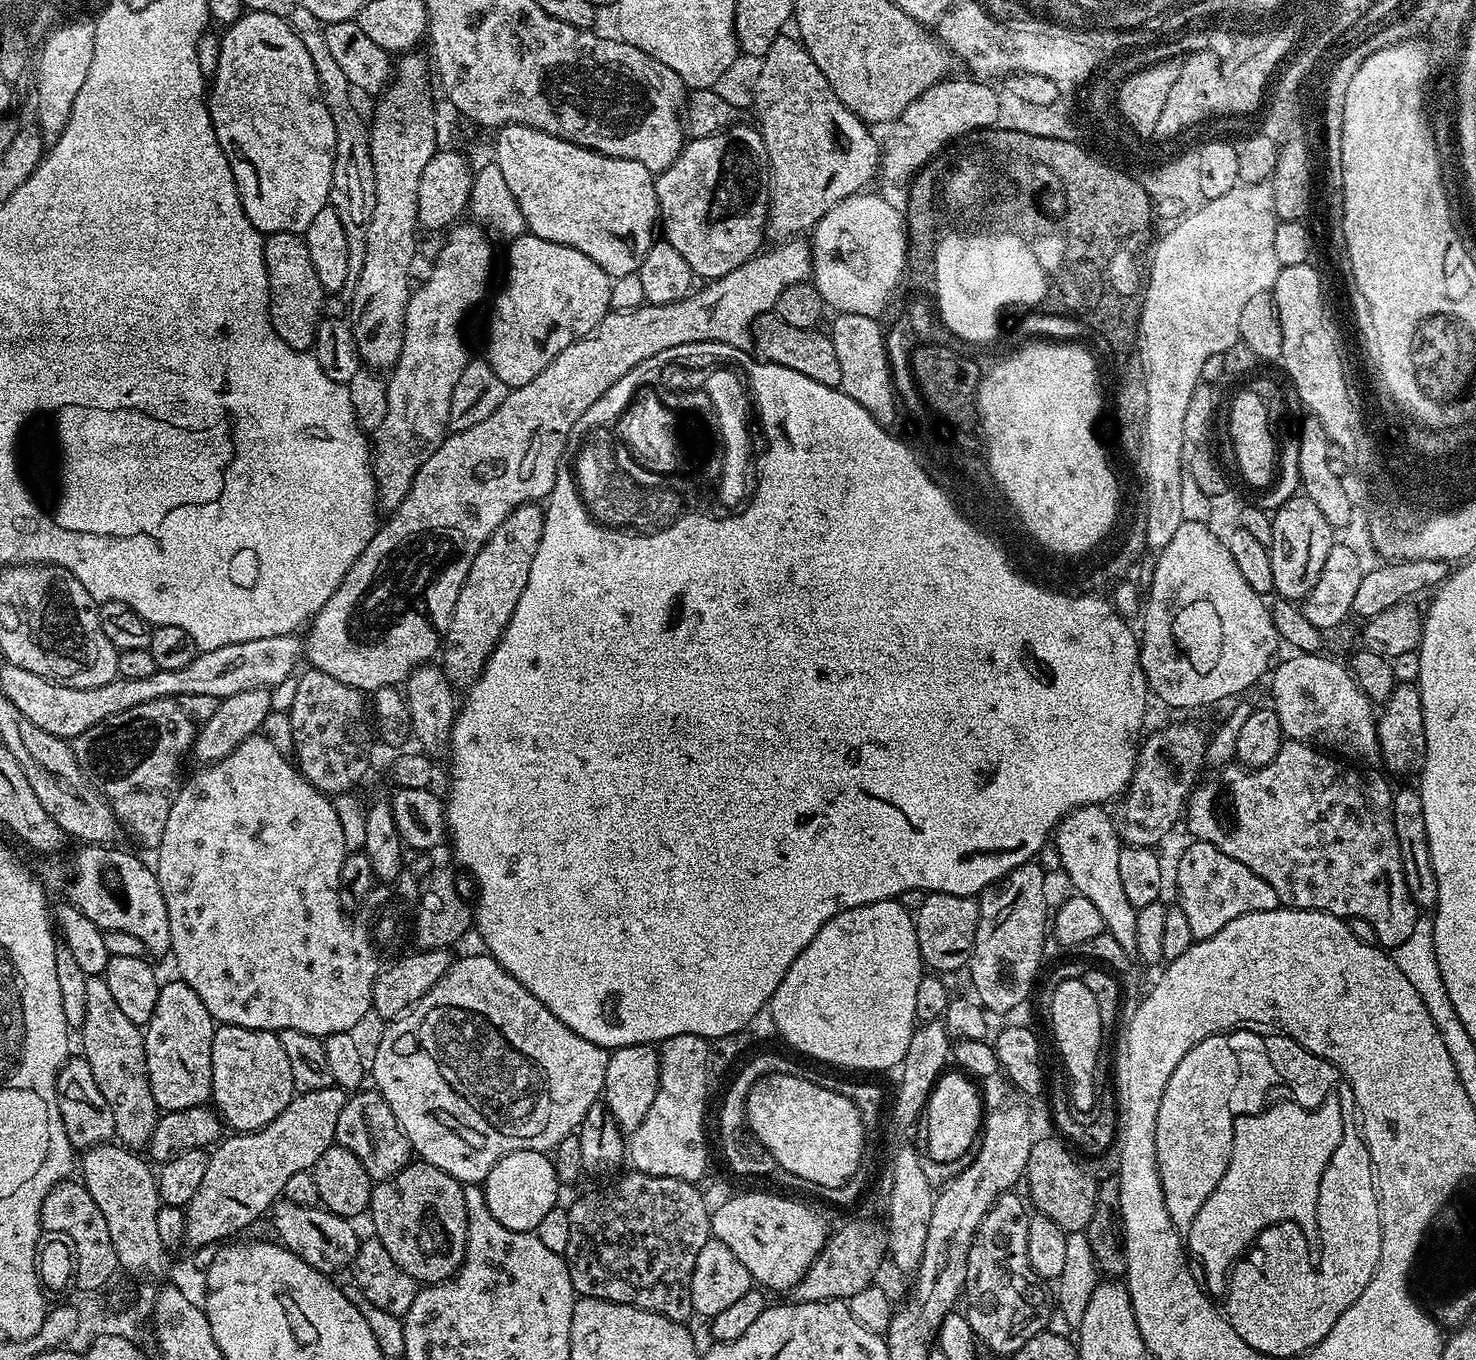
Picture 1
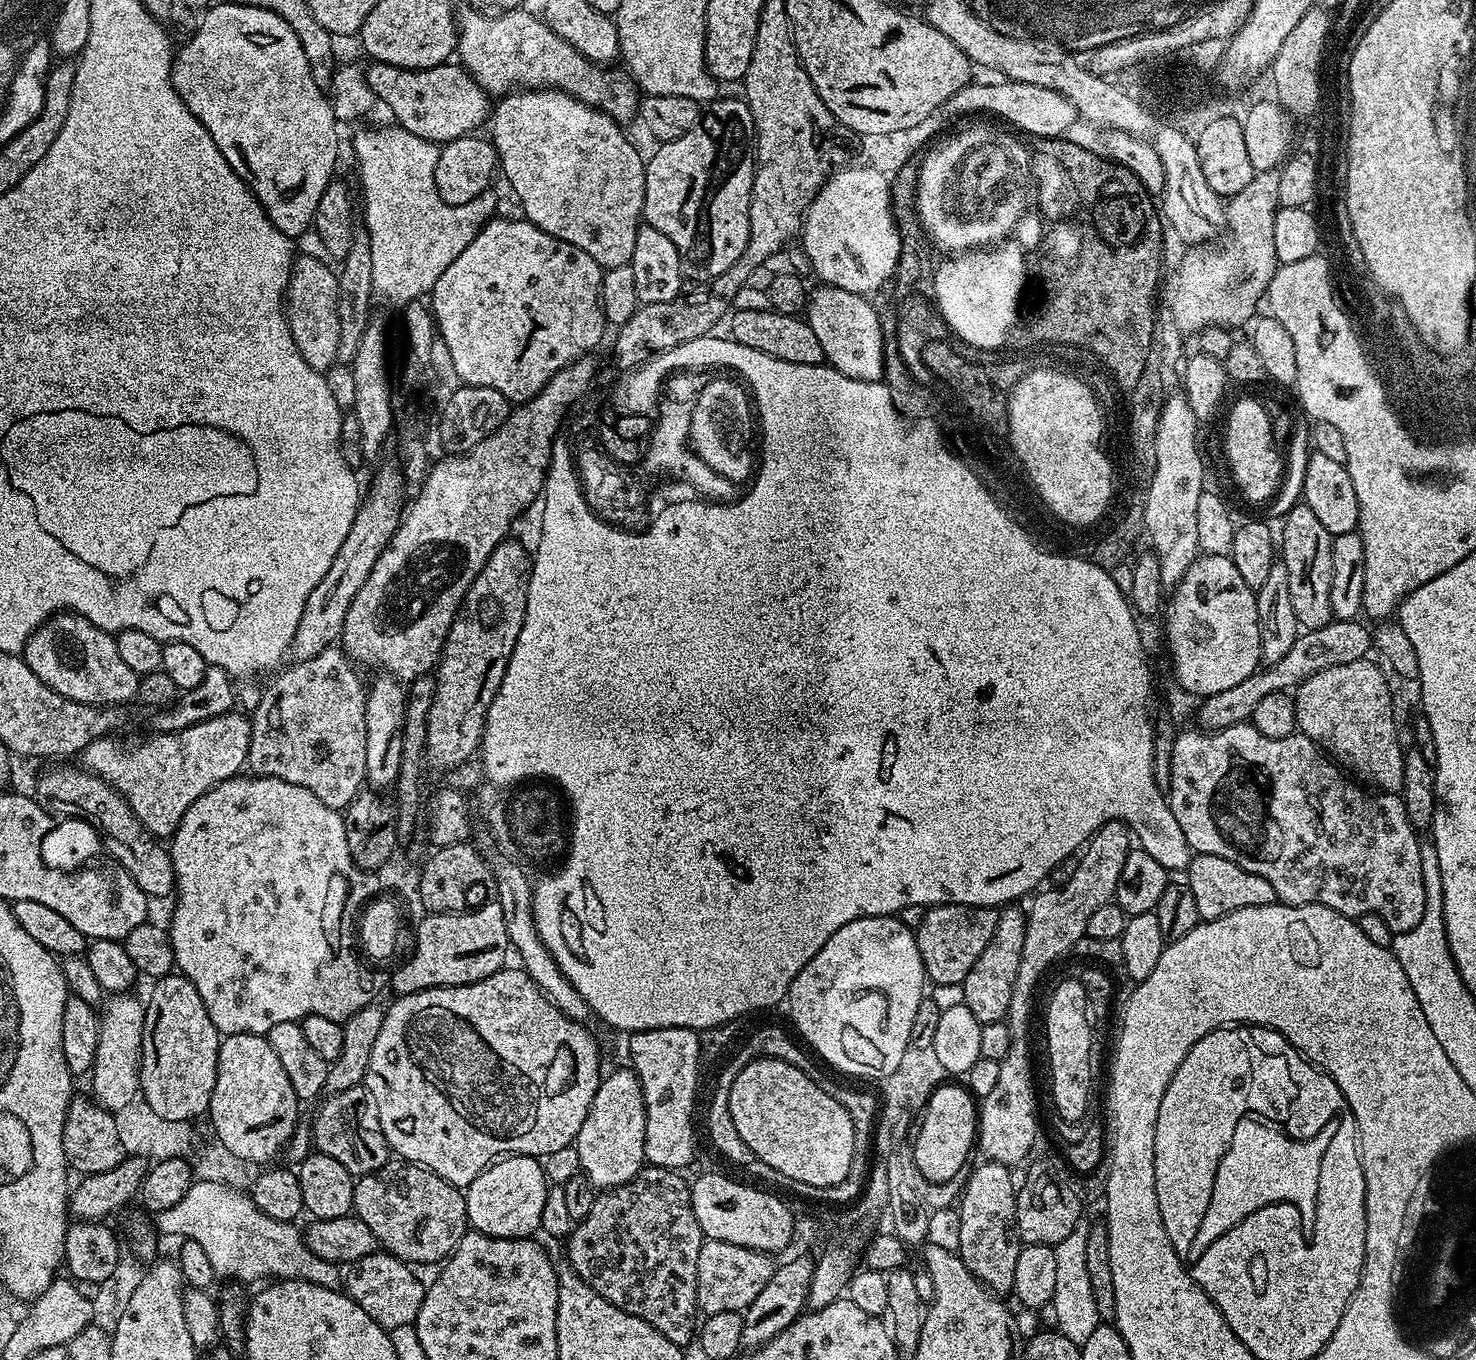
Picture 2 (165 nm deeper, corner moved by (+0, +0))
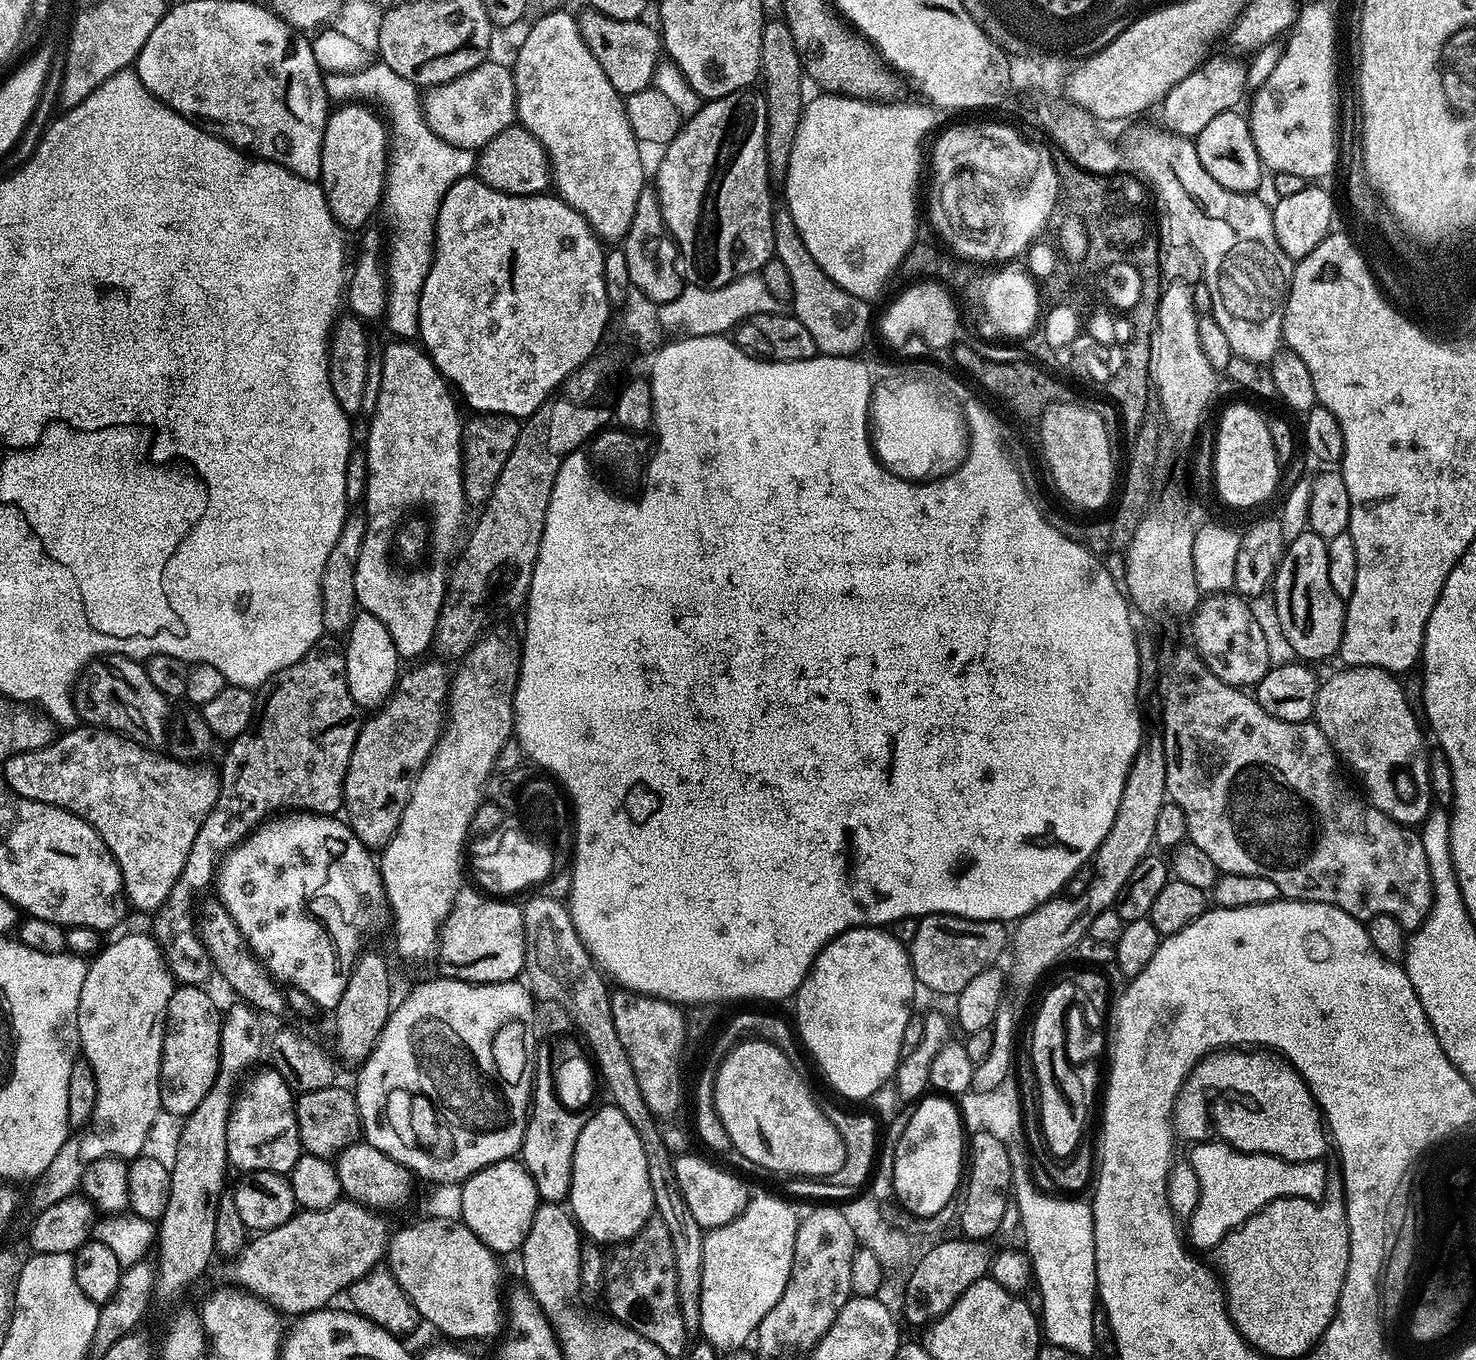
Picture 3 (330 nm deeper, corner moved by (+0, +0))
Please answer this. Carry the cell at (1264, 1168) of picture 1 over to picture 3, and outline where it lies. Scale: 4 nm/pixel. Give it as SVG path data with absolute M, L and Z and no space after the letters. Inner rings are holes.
M1223 1142L1212 1143L1191 1145L1190 1163L1200 1187L1200 1201L1192 1219L1186 1224L1186 1240L1193 1249L1212 1250L1228 1232L1234 1231L1260 1208L1276 1199L1296 1197L1317 1202L1323 1198L1330 1169L1328 1164L1324 1165L1323 1159L1294 1162L1267 1156L1265 1152L1240 1152Z

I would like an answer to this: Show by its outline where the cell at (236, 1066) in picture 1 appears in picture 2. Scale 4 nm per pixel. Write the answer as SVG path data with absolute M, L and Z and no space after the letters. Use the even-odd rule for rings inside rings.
M234 1034L224 1036L218 1050L218 1066L214 1078L214 1094L206 1113L212 1119L215 1139L221 1149L240 1160L267 1165L285 1151L301 1119L302 1101L290 1086L290 1077L267 1035Z

